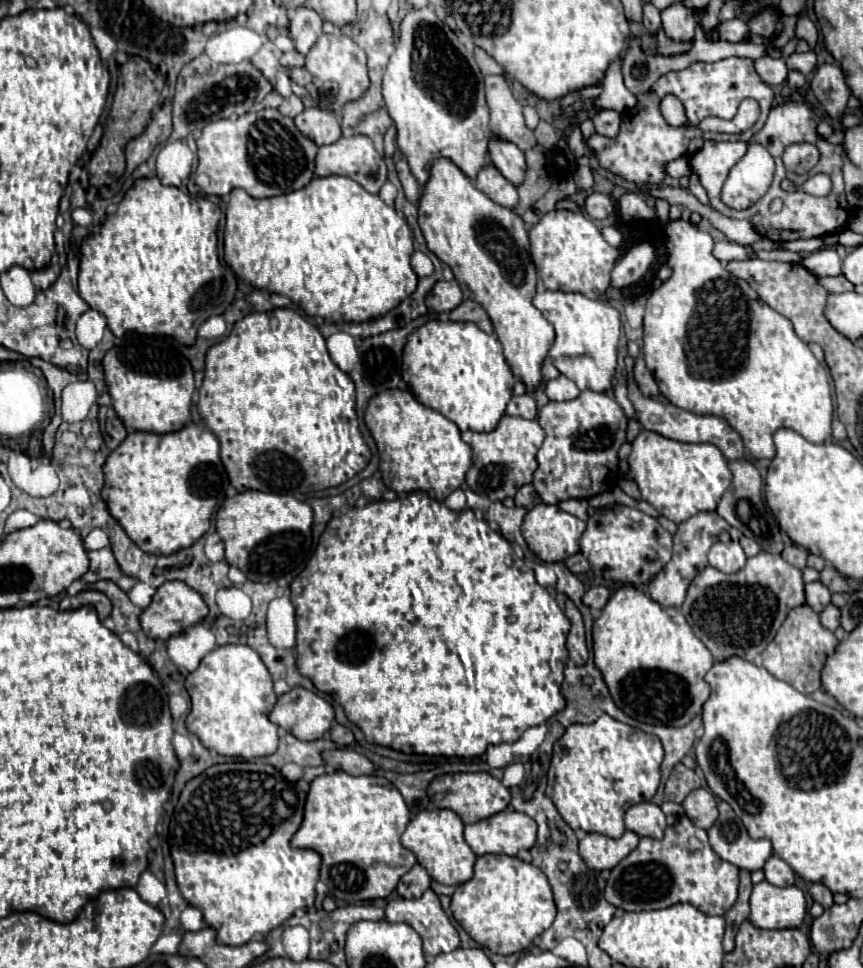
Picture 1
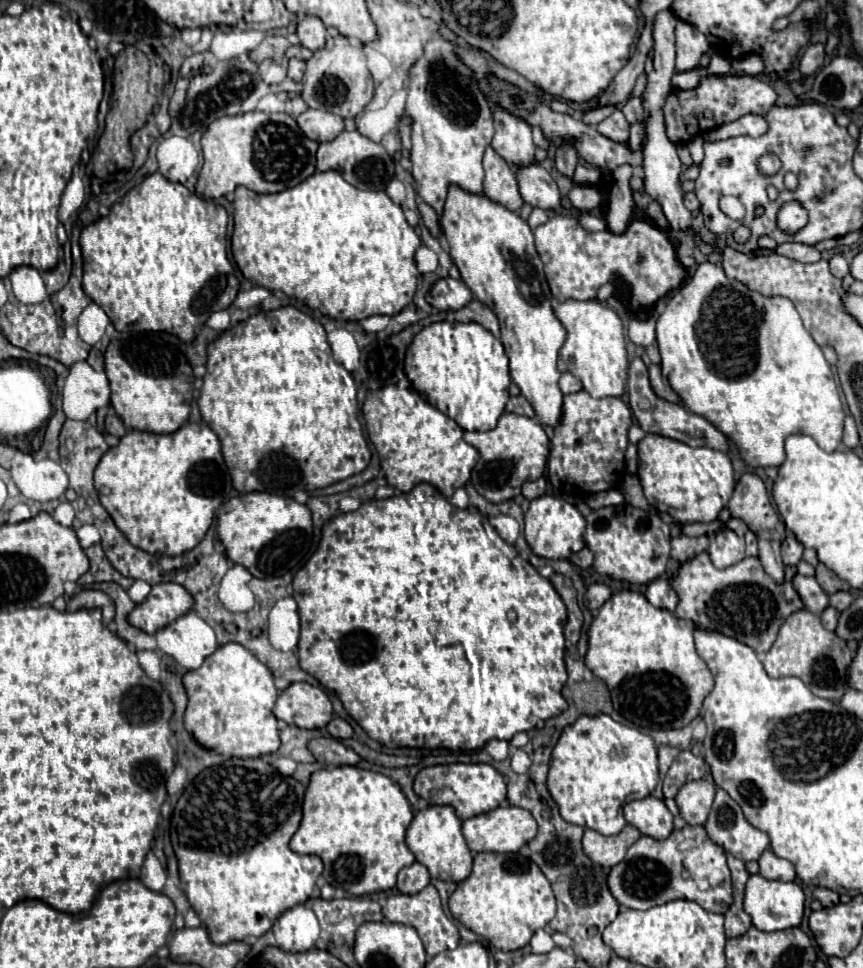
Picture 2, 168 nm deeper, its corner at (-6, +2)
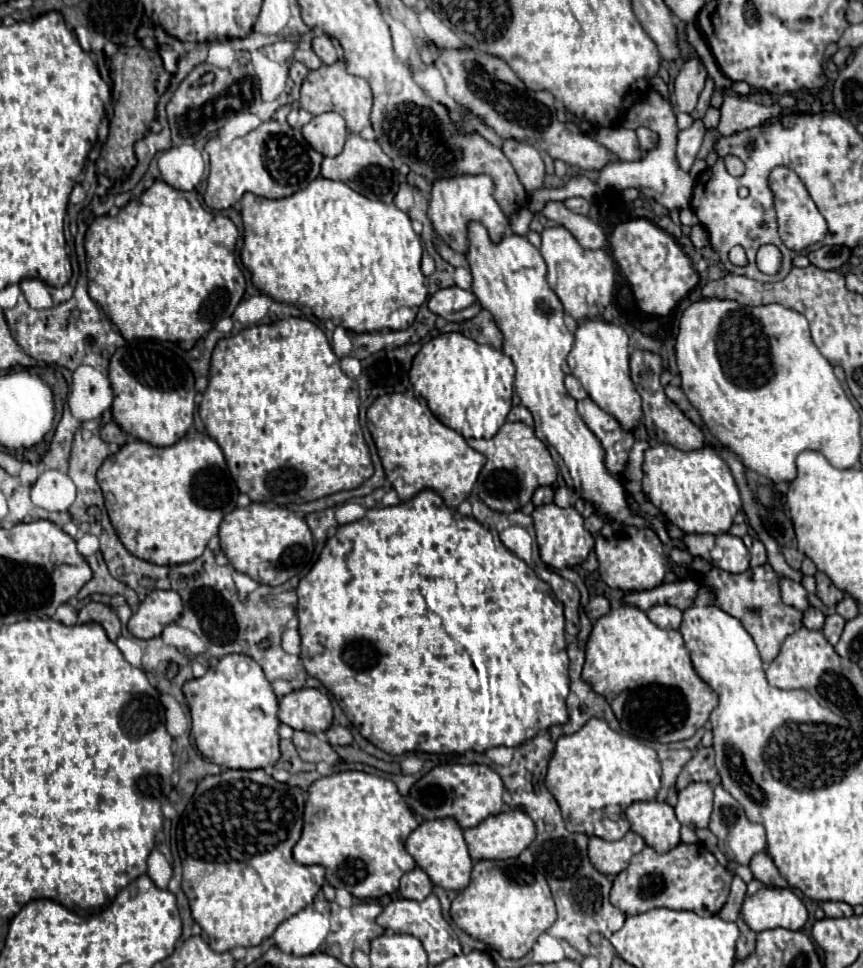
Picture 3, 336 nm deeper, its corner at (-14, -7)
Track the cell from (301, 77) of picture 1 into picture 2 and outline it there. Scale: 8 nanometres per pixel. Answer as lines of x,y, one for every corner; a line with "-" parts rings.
292,58
292,60
290,60
290,64
288,64
288,78
292,78
292,80
300,82
300,80
302,80
302,76
304,76
304,70
306,70
306,62

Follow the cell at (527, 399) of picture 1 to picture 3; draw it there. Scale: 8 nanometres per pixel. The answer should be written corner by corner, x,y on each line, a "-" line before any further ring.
518,405
518,407
514,407
512,411
510,411
510,415
508,415
508,421
522,421
522,423
526,423
528,427
534,427
534,419
532,419
532,413
524,407
524,405

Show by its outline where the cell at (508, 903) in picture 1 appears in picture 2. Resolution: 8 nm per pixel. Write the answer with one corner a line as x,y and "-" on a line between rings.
480,852
474,856
470,876
452,892
448,908
468,930
486,938
494,948
510,952
526,946
532,934
554,918
556,900
548,878
530,858
520,854

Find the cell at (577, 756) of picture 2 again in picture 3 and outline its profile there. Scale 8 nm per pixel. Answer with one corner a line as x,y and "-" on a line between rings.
590,719
574,735
556,741
546,787
556,797
568,831
618,841
626,829
626,809
636,801
652,801
660,789
658,753
634,737
608,727
604,719

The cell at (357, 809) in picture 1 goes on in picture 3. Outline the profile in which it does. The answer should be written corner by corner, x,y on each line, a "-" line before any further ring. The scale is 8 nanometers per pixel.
340,771
328,777
320,777
308,789
308,801
304,809
304,831
294,847
294,859
302,865
322,865
326,869
326,881
334,889
346,889
354,897
370,899
394,893
400,887
400,877
416,867
416,861
404,849
408,835
418,827
418,821
404,797
398,793
390,779
382,779
362,771

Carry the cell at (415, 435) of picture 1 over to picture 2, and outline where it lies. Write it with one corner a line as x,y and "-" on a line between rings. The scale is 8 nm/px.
406,378
397,385
388,385
368,394
362,406
368,436
380,456
380,466
388,484
396,492
408,492
418,482
428,482
436,486
444,498
450,498
454,490
468,482
480,454
462,440
462,428
422,400
416,390
408,387
409,383

